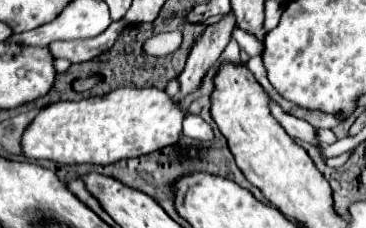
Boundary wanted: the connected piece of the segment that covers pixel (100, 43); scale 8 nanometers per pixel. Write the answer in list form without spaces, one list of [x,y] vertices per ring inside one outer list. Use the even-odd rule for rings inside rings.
[[[118,21],[112,23],[104,33],[96,35],[94,39],[76,39],[76,41],[56,41],[50,45],[52,55],[54,57],[66,57],[72,63],[84,63],[90,61],[102,53],[106,53],[116,39],[120,37],[120,33],[130,25],[130,21]]]

